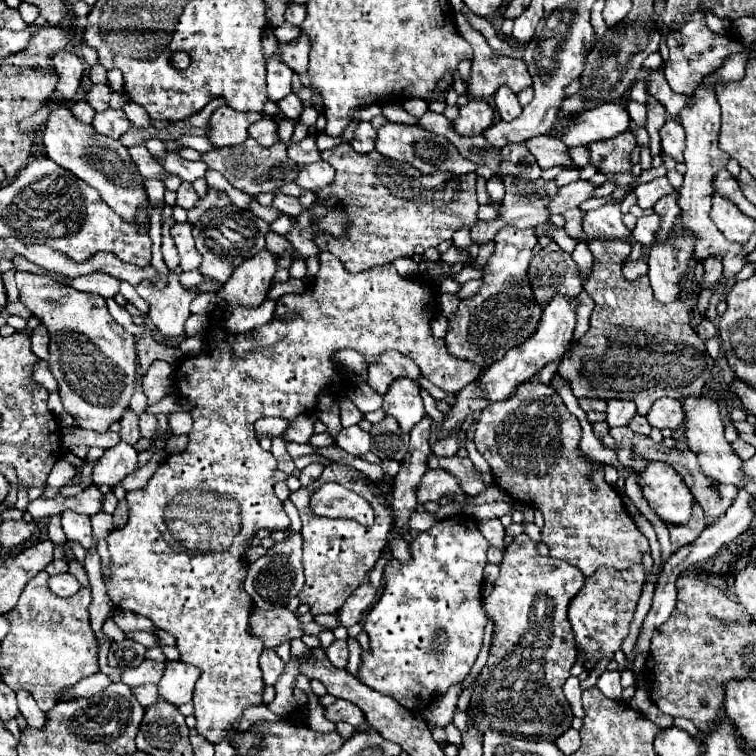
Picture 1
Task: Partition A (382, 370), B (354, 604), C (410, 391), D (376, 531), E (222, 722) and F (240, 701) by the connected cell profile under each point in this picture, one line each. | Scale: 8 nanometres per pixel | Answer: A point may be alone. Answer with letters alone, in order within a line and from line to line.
A
B
C
D
E F

